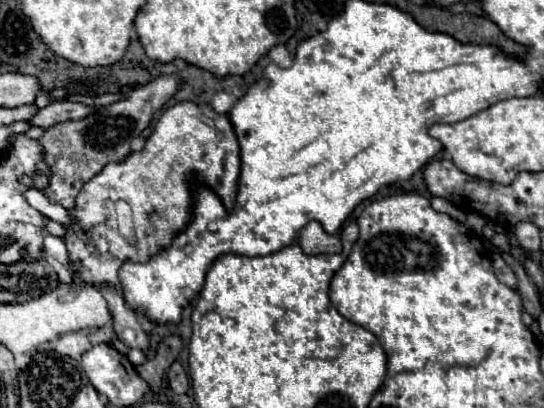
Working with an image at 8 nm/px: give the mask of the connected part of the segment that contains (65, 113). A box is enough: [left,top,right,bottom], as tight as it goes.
[31,101,97,129]

